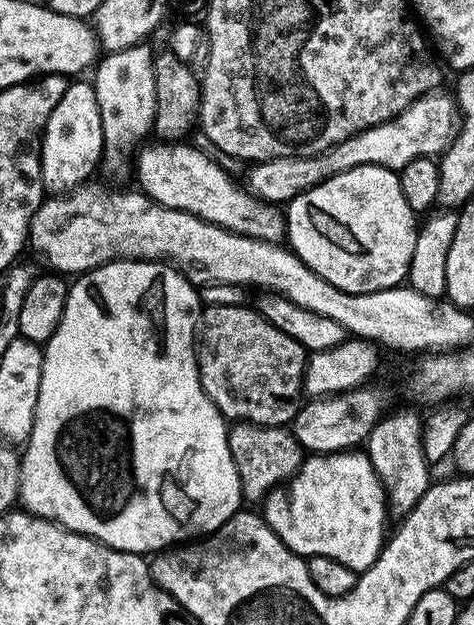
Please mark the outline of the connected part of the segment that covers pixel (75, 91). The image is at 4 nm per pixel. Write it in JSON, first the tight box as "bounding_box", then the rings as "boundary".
{"bounding_box":[39,83,102,194],"boundary":[[[68,83],[65,94],[61,94],[61,102],[53,106],[53,114],[49,114],[49,122],[43,128],[43,145],[39,151],[43,187],[51,194],[66,194],[90,181],[102,159],[101,110],[97,110],[94,83]]]}

